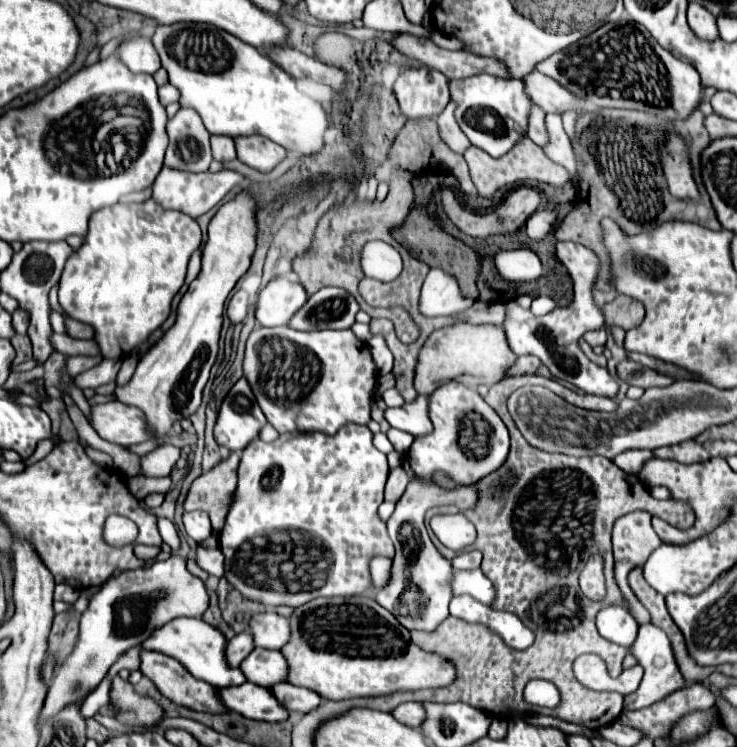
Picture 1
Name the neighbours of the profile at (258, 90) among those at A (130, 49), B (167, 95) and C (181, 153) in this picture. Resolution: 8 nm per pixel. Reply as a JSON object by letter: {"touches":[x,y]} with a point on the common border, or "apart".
{"A":{"touches":[156,50]},"B":{"touches":[176,88]},"C":{"touches":[200,118]}}

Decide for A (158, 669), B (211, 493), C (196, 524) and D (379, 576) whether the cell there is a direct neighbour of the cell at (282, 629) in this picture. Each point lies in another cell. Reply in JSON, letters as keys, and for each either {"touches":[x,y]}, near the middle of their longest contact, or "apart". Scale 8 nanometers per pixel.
{"A":"apart","B":"apart","C":"apart","D":"apart"}

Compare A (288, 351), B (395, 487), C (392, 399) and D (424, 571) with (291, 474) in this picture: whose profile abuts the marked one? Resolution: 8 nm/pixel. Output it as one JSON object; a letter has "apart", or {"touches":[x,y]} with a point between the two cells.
{"A":{"touches":[322,431]},"B":{"touches":[384,490]},"C":"apart","D":{"touches":[390,540]}}

